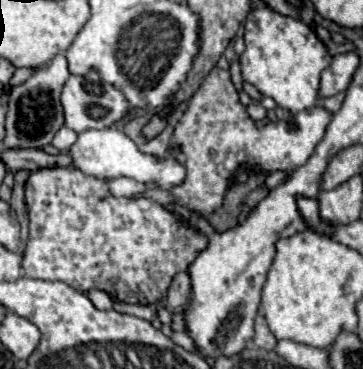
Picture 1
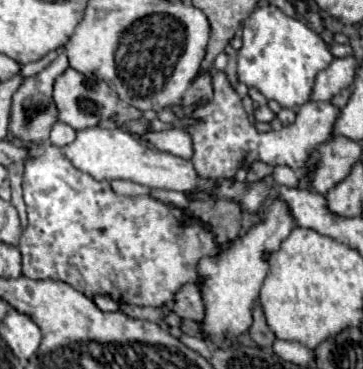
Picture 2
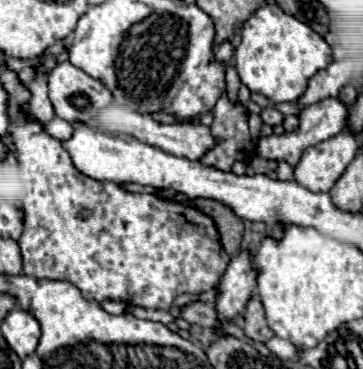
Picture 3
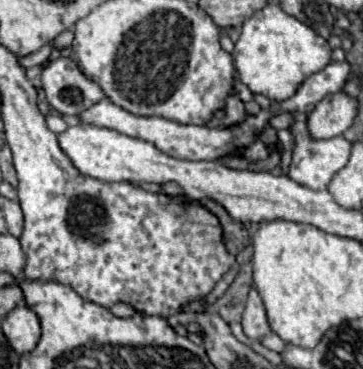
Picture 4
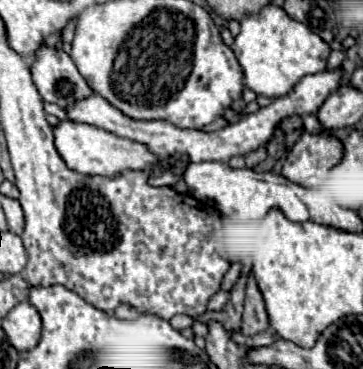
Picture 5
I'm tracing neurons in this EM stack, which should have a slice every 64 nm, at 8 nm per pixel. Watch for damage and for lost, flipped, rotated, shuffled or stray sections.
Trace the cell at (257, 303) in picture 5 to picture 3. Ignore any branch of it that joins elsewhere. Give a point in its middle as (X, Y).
(255, 326)

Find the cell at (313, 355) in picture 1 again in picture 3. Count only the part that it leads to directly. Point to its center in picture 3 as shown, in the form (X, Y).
(286, 350)

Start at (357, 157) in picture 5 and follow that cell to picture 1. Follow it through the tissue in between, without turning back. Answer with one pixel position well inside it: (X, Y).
(341, 206)

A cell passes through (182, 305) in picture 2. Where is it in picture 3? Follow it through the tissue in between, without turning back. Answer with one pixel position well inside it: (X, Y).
(196, 312)

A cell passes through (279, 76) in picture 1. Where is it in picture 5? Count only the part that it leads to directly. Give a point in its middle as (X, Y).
(275, 52)

